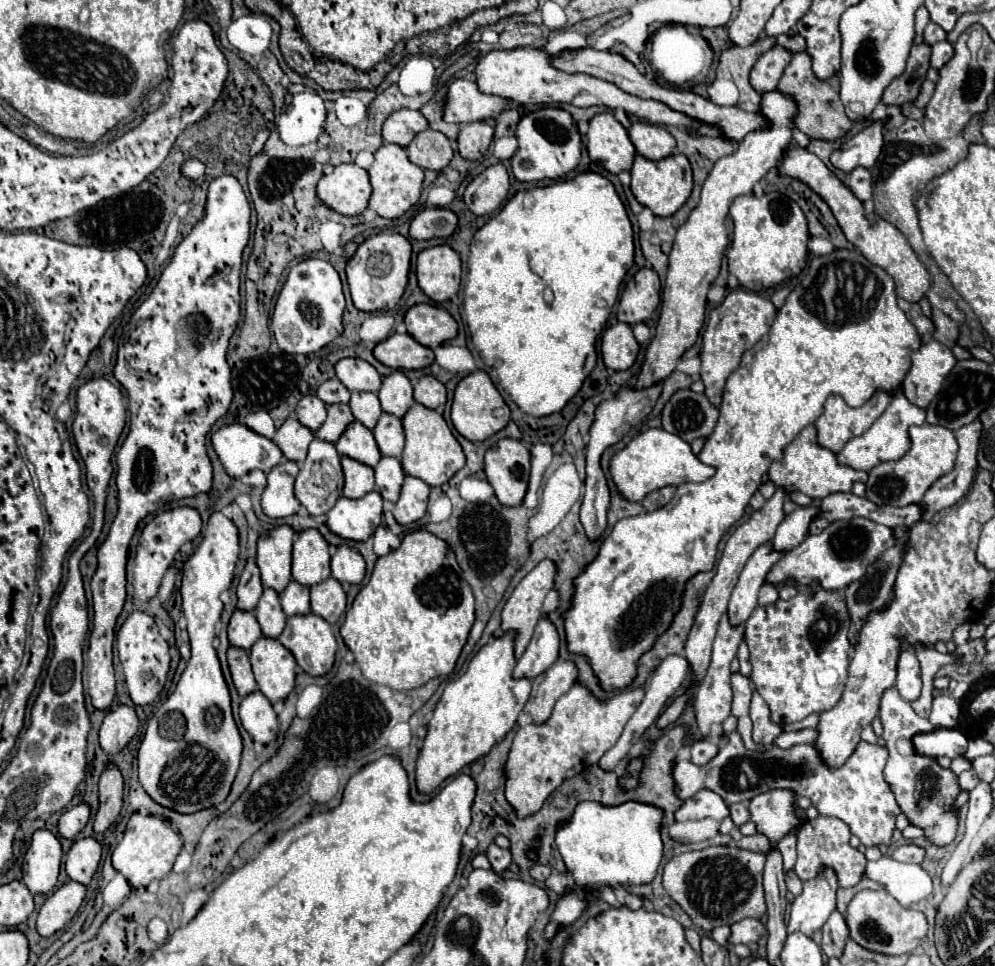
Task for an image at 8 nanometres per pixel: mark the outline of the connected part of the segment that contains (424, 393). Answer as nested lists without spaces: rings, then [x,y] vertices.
[[[426,375],[414,387],[414,401],[428,409],[440,409],[446,403],[446,387],[438,379]]]

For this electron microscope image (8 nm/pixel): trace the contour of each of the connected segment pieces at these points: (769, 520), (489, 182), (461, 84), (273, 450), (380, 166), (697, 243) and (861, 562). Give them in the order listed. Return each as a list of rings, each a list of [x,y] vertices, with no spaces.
[[[776,487],[776,493],[764,503],[764,507],[756,509],[754,515],[740,523],[736,527],[736,531],[730,535],[724,551],[722,551],[722,559],[718,563],[718,569],[716,569],[716,575],[714,579],[710,581],[710,585],[706,587],[706,593],[702,597],[702,603],[698,607],[698,613],[694,617],[694,623],[692,623],[692,629],[690,629],[690,635],[688,635],[688,641],[686,641],[686,659],[690,663],[690,669],[694,673],[694,681],[700,681],[704,677],[704,671],[708,669],[708,663],[710,663],[710,653],[712,653],[712,641],[714,641],[714,635],[716,635],[716,629],[718,629],[718,623],[720,623],[720,617],[726,613],[726,607],[728,607],[728,599],[730,599],[730,593],[738,581],[738,575],[740,571],[744,569],[746,561],[750,559],[750,555],[764,543],[772,541],[772,535],[776,533],[776,527],[780,525],[780,519],[784,519],[784,501],[786,501],[786,491],[784,487]]]
[[[502,163],[484,169],[464,191],[464,203],[474,215],[494,213],[510,189],[508,171]]]
[[[456,79],[448,87],[448,101],[444,107],[444,119],[450,123],[472,123],[484,119],[496,119],[508,109],[510,99],[498,95],[486,95],[478,89],[476,81]]]
[[[234,423],[218,429],[212,435],[212,445],[226,473],[234,479],[254,469],[268,473],[282,459],[282,451],[272,439],[254,433],[242,423]]]
[[[384,143],[376,153],[374,153],[374,163],[368,169],[370,173],[370,183],[372,183],[372,197],[370,197],[370,209],[374,209],[380,217],[384,219],[394,219],[402,217],[418,199],[422,193],[422,183],[424,183],[424,169],[416,167],[408,155],[406,149],[394,143]]]
[[[778,89],[766,91],[762,95],[760,113],[764,115],[768,125],[764,129],[750,131],[740,141],[738,151],[714,163],[710,175],[702,185],[698,207],[690,213],[688,221],[676,233],[676,241],[670,253],[670,271],[662,291],[662,307],[660,307],[656,335],[646,349],[646,359],[638,375],[636,387],[648,387],[652,383],[664,381],[674,371],[676,361],[682,357],[682,353],[696,343],[698,331],[704,323],[706,293],[712,281],[718,277],[720,263],[730,241],[726,231],[726,217],[730,203],[742,193],[746,195],[752,193],[754,185],[762,177],[766,177],[770,169],[778,165],[778,161],[788,151],[790,143],[794,143],[794,127],[796,127],[794,117],[798,115],[798,105],[792,99],[792,95],[786,95]]]
[[[856,517],[848,521],[832,521],[824,531],[816,535],[808,535],[808,539],[804,539],[804,543],[796,547],[796,551],[790,551],[788,555],[784,555],[770,569],[766,581],[774,585],[782,585],[788,579],[796,579],[796,583],[804,587],[814,579],[818,579],[824,589],[842,591],[852,581],[860,579],[866,573],[868,565],[872,565],[888,547],[894,547],[894,545],[896,545],[896,537],[892,527],[878,525],[864,517]]]

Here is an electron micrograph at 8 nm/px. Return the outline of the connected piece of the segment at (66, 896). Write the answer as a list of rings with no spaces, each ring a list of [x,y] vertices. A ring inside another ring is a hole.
[[[72,881],[56,889],[56,893],[50,895],[42,905],[42,909],[38,911],[36,929],[40,937],[50,937],[58,933],[78,913],[84,895],[86,895],[86,887]]]

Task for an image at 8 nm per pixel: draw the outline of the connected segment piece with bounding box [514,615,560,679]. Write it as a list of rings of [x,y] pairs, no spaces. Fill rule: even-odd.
[[[542,615],[538,621],[532,641],[518,659],[514,667],[514,677],[528,677],[534,679],[536,675],[544,673],[556,659],[558,659],[558,649],[560,649],[560,637],[556,631],[556,625],[548,619],[548,615]]]

